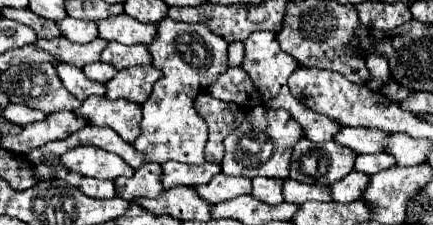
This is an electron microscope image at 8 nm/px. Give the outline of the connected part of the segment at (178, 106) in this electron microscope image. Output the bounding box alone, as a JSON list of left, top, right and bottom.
[133,18,229,164]

